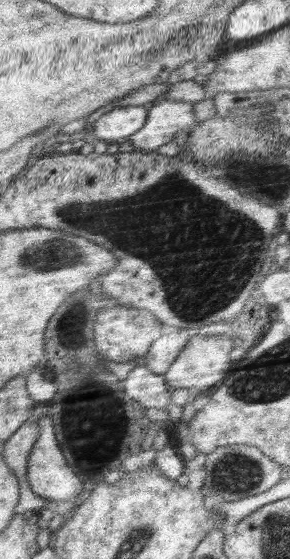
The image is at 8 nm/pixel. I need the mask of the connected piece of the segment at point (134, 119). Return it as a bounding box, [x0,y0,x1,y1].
[89,103,148,141]

